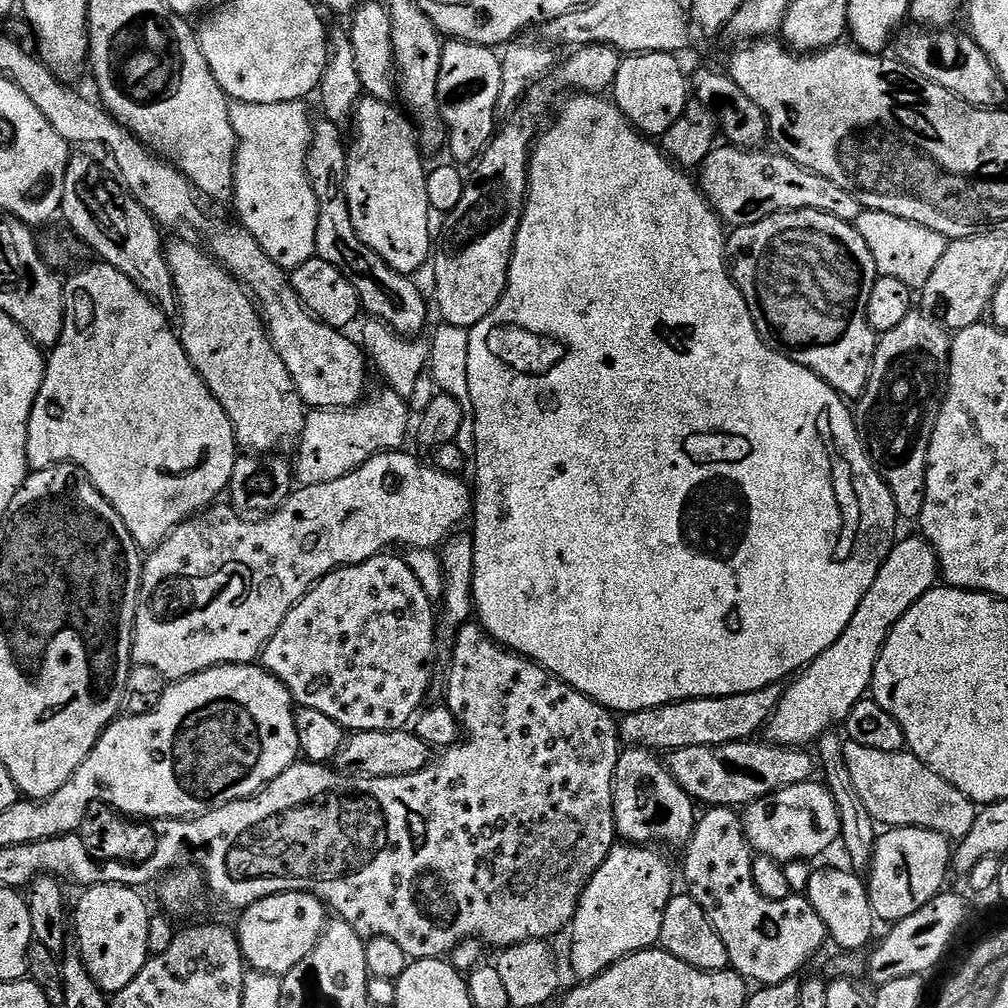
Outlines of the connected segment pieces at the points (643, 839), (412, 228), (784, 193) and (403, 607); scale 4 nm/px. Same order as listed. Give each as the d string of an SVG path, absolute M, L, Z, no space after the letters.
M635 746L621 751L612 783L612 801L616 835L621 841L637 846L684 846L692 839L698 819L697 805L674 782L655 751Z
M371 98L361 99L356 105L356 141L351 141L348 150L346 194L358 238L391 268L412 276L433 255L434 213L426 198L428 172L424 168L417 125L399 107L392 106L389 101Z
M716 146L705 158L698 172L698 183L708 205L729 229L762 222L762 218L770 218L779 212L798 210L818 210L849 222L860 219L862 209L854 194L842 190L842 186L834 186L830 178L806 170L789 156L775 151L723 147Z
M392 554L371 556L366 562L323 576L286 614L262 653L264 671L284 683L299 707L334 718L352 734L407 729L428 696L432 667L438 661L434 604L406 561L399 555L388 555Z

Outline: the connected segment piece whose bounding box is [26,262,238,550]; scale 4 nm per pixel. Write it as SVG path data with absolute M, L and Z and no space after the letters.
M95 263L81 267L72 274L77 276L70 277L64 284L64 329L56 347L51 349L47 357L42 390L32 407L26 438L26 458L32 472L46 470L53 464L78 466L90 478L93 486L111 502L114 510L118 510L122 522L126 522L126 530L130 530L134 538L136 547L151 550L168 539L178 525L184 524L205 508L215 505L227 493L228 483L234 474L238 445L230 418L224 413L218 398L214 398L198 370L194 370L186 350L180 344L179 335L174 331L173 325L172 328L168 325L169 317L153 300L146 298L146 294L142 294L142 290L138 290L138 286L134 286L134 282L126 278L126 274L114 270L114 266L109 264Z

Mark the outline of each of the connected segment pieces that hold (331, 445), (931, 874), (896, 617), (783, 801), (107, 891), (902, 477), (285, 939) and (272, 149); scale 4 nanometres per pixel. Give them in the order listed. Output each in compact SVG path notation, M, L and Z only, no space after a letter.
M389 388L367 393L350 409L309 411L298 441L298 458L294 460L295 481L303 488L326 485L352 473L379 452L399 451L405 445L410 418L409 403Z
M925 828L885 831L876 841L870 869L872 880L868 884L868 897L875 919L895 922L922 910L922 906L940 895L945 887L944 879L950 873L953 855L954 848L948 837L937 832Z
M915 535L908 536L905 540L897 539L893 543L887 558L878 570L878 578L874 578L874 582L870 582L870 590L866 590L866 598L862 598L862 602L858 602L858 610L854 610L854 618L850 618L850 622L844 633L838 638L838 642L834 642L834 646L827 648L817 660L813 660L791 681L792 689L783 693L775 716L766 725L767 739L771 743L779 744L782 748L804 748L815 745L820 737L837 727L835 724L843 725L847 721L850 710L854 710L854 706L859 700L863 700L869 695L874 666L882 654L890 630L902 619L906 610L910 610L910 606L914 606L914 602L918 602L938 584L940 563L936 557L936 551L923 535Z
M815 779L808 780L805 784L786 786L766 798L755 800L754 803L743 809L742 819L744 821L744 839L748 841L753 853L769 856L781 862L790 860L815 861L815 856L822 855L832 843L837 843L840 840L838 806L834 802L830 790Z
M95 884L83 893L84 897L74 904L74 940L80 949L80 956L86 962L86 970L94 978L94 982L106 994L121 992L136 975L144 969L144 964L150 959L148 951L148 922L150 911L144 905L141 893L129 888L126 884Z
M909 311L908 316L902 318L898 326L894 326L894 330L885 332L879 337L876 353L872 359L872 373L868 375L864 395L858 400L860 441L864 443L864 451L871 458L876 473L890 490L897 517L901 521L919 521L922 506L926 502L926 470L930 438L934 434L940 408L944 405L944 393L948 391L948 363L951 349L949 329L923 311Z
M308 892L274 894L243 909L238 935L247 967L283 978L298 966L298 962L302 962L302 958L306 958L306 954L310 954L310 950L314 950L326 927L324 912L325 901Z
M286 101L285 104L250 105L233 103L232 125L236 131L239 144L236 153L236 170L232 173L232 192L238 194L244 188L244 180L281 180L284 184L293 184L292 191L286 188L252 188L244 192L236 200L236 212L241 216L242 226L266 250L266 255L278 262L286 270L295 270L316 256L316 235L318 226L315 222L300 224L300 204L311 205L314 197L312 189L306 183L306 165L308 150L312 146L313 117L308 117L307 103L301 101Z

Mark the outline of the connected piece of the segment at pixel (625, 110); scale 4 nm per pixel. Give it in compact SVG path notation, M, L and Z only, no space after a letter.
M641 52L623 57L616 81L610 89L611 99L637 132L648 138L661 138L683 116L690 101L690 80L680 69L671 52Z

